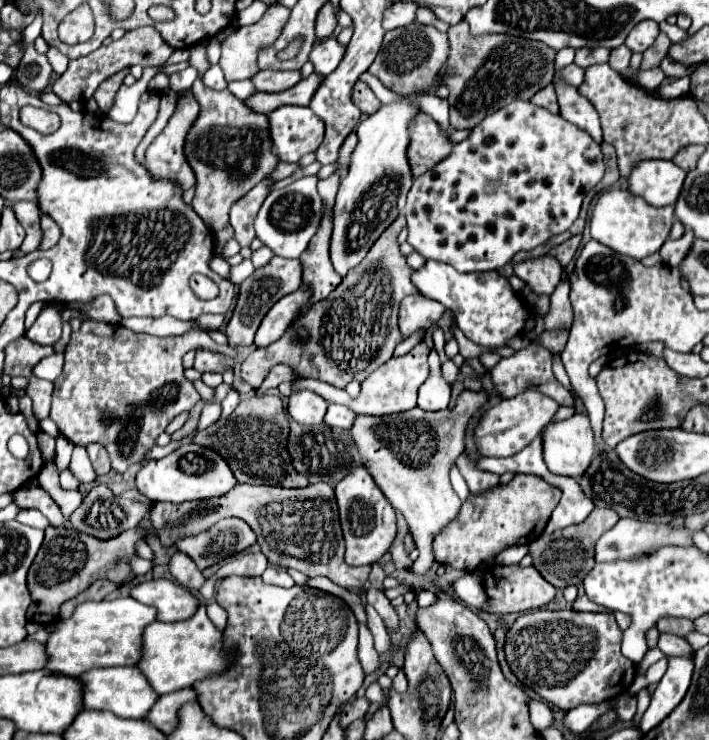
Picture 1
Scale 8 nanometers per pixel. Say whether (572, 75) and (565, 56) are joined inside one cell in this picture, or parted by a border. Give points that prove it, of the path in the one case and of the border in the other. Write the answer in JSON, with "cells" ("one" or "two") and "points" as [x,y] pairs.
{"cells":"two","points":[[557,74],[559,70],[562,70],[564,67],[567,67],[568,65],[570,65],[570,63],[574,62]]}

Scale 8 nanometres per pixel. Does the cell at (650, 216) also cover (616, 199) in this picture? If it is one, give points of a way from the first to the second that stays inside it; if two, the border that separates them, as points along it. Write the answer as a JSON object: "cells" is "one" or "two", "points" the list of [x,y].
{"cells":"one","points":[[638,217]]}

